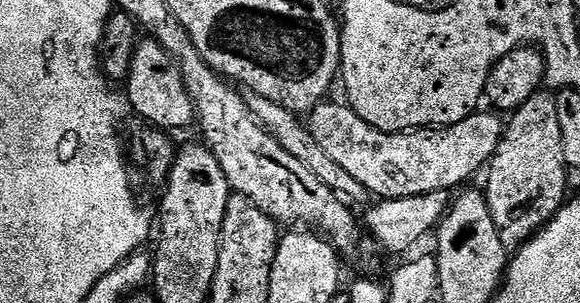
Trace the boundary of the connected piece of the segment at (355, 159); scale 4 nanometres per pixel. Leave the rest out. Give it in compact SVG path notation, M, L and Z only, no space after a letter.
M325 100L319 106L315 106L307 115L306 125L311 130L314 140L322 144L322 149L341 168L346 168L346 172L350 172L350 176L354 176L354 180L358 180L358 184L362 184L368 190L369 195L380 200L418 196L439 190L452 192L463 187L467 183L464 182L467 178L474 177L479 170L481 173L487 167L501 138L504 137L505 123L501 115L496 112L487 112L488 114L474 112L466 116L466 120L458 120L458 124L450 124L443 128L425 128L409 130L403 134L391 134L366 124L366 120L362 120L362 116L354 113L352 107L343 101L340 101L341 103L332 101Z

